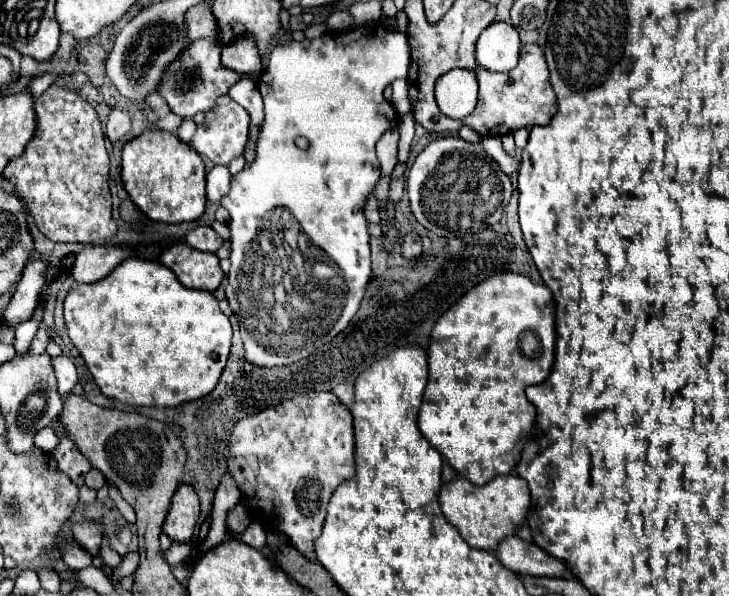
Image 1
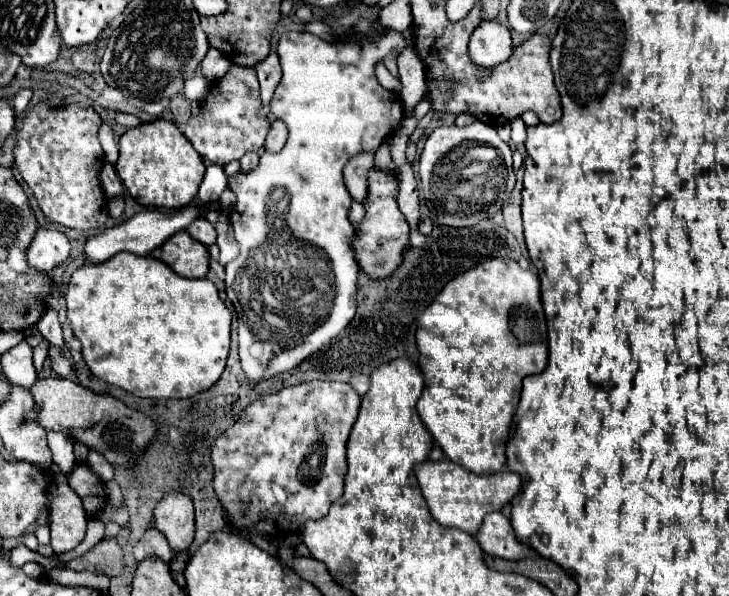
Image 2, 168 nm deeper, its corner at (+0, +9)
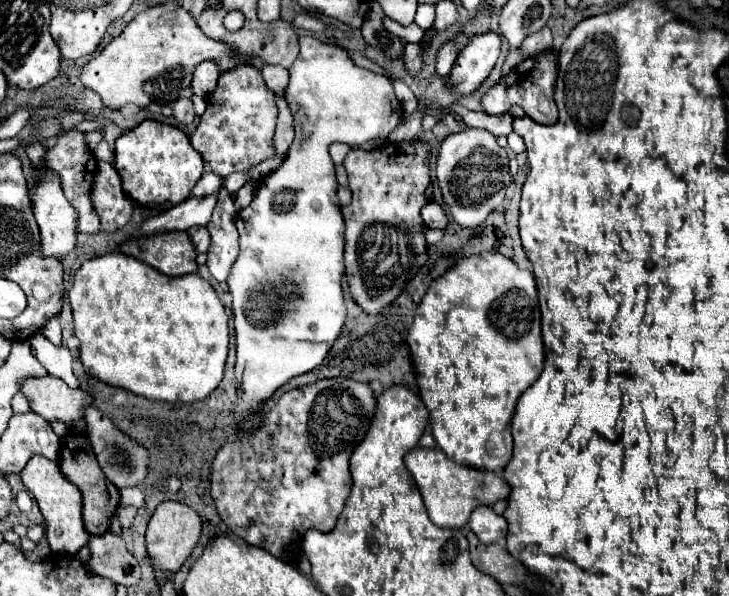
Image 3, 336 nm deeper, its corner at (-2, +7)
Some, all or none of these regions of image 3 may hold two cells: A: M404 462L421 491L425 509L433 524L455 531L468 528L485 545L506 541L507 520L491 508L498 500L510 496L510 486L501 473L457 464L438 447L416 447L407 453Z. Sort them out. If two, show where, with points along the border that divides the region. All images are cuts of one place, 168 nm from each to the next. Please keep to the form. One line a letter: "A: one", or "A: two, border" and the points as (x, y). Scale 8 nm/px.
A: two, border (490, 507), (478, 507), (470, 515), (467, 527)

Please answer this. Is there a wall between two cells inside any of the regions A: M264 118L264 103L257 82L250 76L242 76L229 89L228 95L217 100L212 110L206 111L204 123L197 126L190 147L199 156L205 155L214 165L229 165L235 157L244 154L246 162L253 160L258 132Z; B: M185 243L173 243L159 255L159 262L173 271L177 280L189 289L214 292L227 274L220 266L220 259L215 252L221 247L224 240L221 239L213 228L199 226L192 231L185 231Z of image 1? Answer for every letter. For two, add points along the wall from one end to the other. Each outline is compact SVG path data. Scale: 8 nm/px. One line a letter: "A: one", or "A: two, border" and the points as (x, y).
A: two, border (228, 94), (244, 108), (250, 117), (244, 153)
B: two, border (184, 243), (193, 248), (214, 253)

